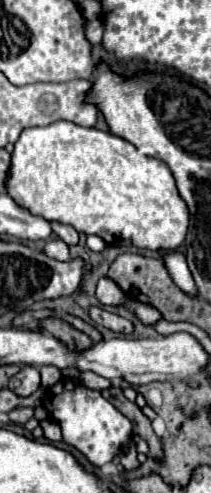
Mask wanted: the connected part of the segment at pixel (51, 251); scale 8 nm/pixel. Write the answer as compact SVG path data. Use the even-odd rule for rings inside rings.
M56 239L56 243L46 243L44 251L46 251L46 255L50 255L50 257L54 257L58 261L68 261L70 259L68 245L64 241L60 241L60 239Z

